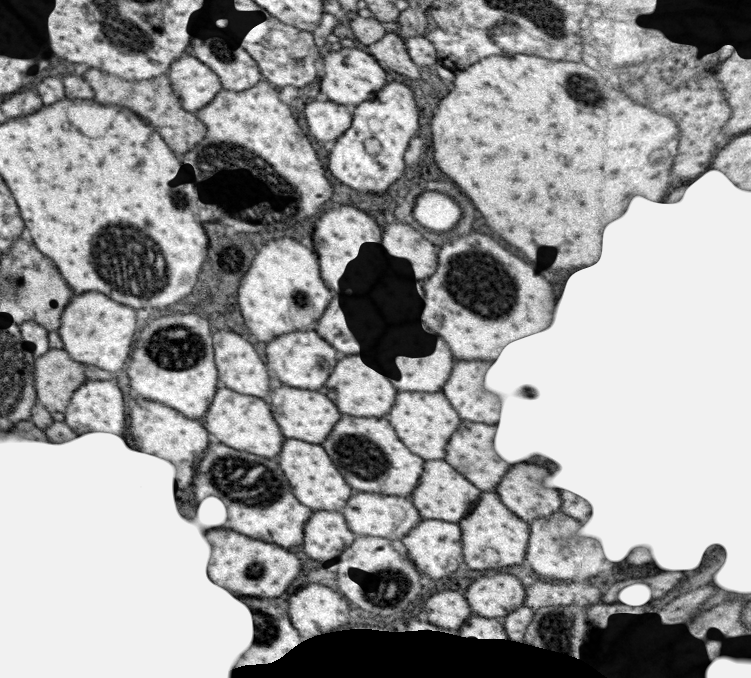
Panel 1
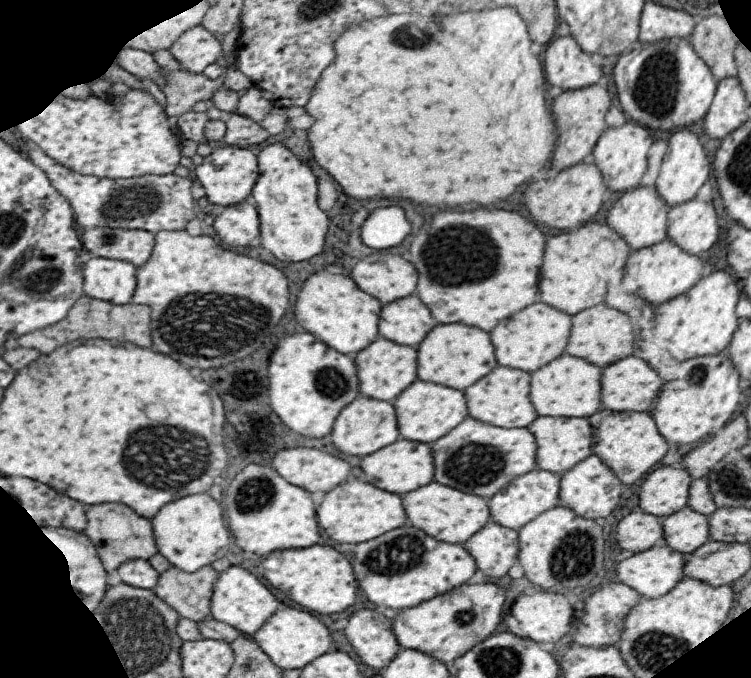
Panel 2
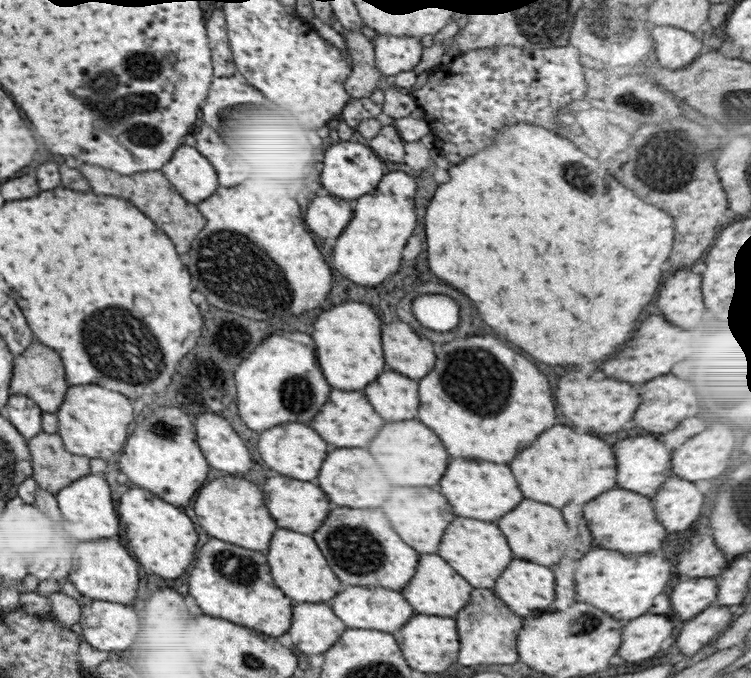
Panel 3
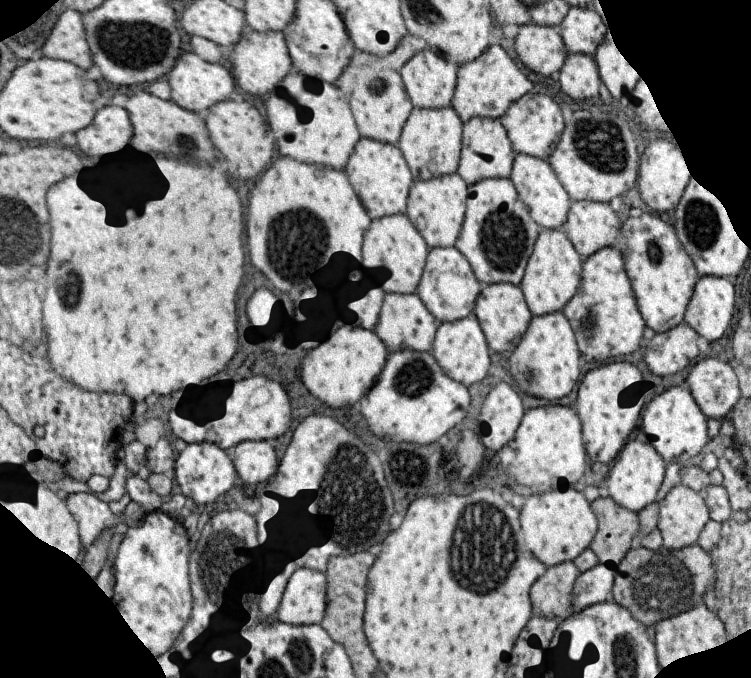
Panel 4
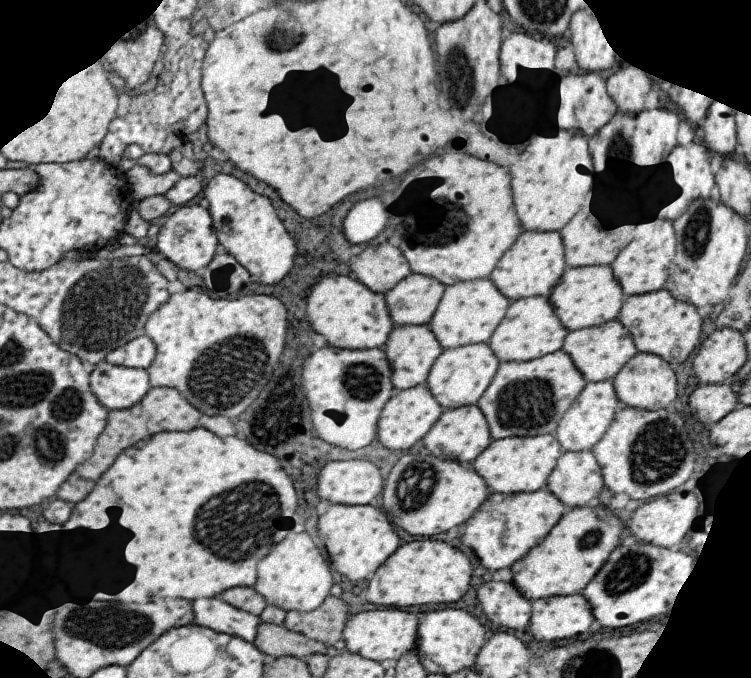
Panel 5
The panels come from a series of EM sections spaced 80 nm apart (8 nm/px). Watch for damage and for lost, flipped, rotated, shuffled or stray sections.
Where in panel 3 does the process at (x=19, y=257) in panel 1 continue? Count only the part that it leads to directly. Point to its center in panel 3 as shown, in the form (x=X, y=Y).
(x=39, y=374)

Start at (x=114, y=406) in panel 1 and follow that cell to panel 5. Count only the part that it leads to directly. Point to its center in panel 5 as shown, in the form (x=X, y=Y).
(x=387, y=635)

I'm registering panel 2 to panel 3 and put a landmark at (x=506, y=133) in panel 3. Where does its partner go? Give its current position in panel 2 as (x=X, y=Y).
(x=327, y=46)

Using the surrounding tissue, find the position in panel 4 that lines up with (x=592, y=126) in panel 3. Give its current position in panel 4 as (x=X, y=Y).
(x=23, y=309)

